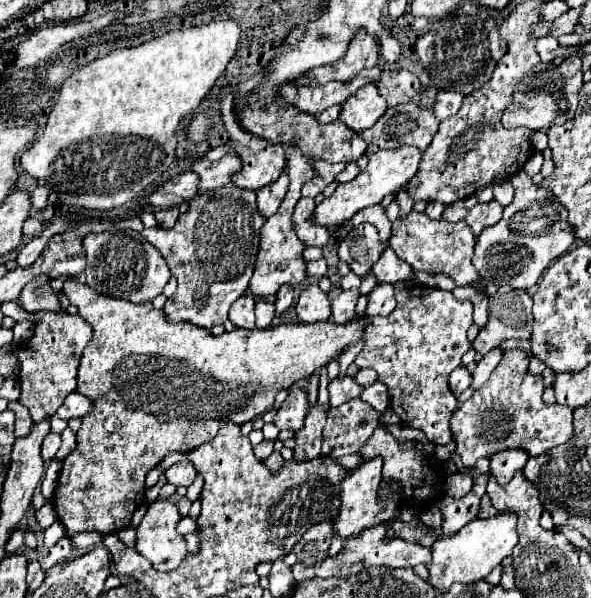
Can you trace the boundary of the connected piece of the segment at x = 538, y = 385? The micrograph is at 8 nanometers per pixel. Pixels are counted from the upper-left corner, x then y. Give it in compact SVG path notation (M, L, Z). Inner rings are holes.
M522 349L504 351L498 367L490 375L490 379L484 383L484 387L480 391L476 391L460 409L454 411L454 415L450 419L450 429L452 429L452 435L456 437L456 443L458 443L456 453L460 455L462 463L466 467L474 465L480 457L490 457L490 455L504 451L504 449L524 449L528 455L534 457L534 455L540 455L542 451L548 451L556 445L566 443L574 435L572 411L568 407L546 405L542 401L544 381L540 375L534 377L528 373L528 363L530 363L530 355L526 351L522 351Z

